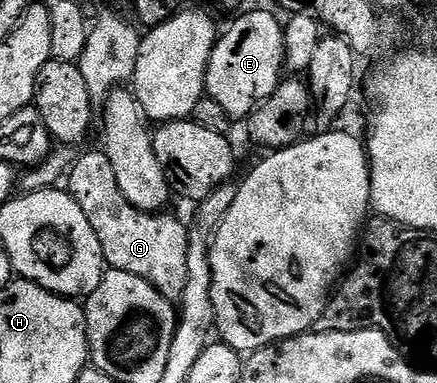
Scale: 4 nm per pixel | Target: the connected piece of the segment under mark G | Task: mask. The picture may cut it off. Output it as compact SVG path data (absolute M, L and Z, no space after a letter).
M97 148L88 154L82 153L81 158L67 175L67 189L69 195L83 208L83 216L87 216L91 228L95 228L95 236L99 236L99 244L103 247L103 256L112 269L131 272L147 284L151 284L167 299L180 299L185 281L187 280L187 248L189 247L189 227L180 222L170 212L150 212L135 208L119 192L119 184L115 180L115 172L111 168L111 160L107 160L104 149Z

